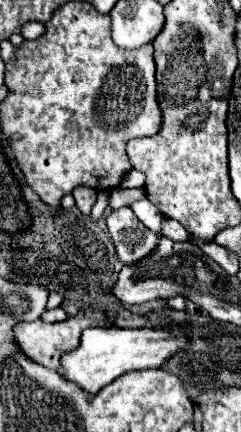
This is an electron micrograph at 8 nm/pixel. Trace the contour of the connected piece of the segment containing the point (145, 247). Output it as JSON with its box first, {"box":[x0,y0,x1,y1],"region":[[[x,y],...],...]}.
{"box":[107,208,159,264],"region":[[[117,208],[111,210],[107,216],[107,228],[115,242],[117,256],[123,264],[133,264],[151,254],[159,236],[149,228],[139,224],[139,218],[133,214],[131,208]]]}

